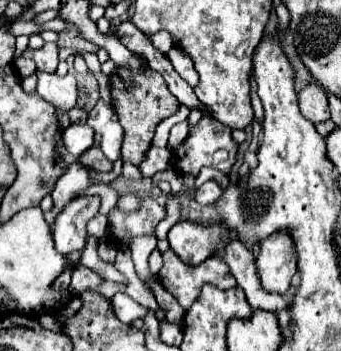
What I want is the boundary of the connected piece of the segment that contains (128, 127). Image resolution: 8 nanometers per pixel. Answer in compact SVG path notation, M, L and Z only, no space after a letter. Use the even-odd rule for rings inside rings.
M141 55L141 63L143 65L139 69L115 67L113 73L109 75L113 109L119 115L119 123L123 127L123 131L125 131L121 155L123 155L123 161L131 161L135 165L139 165L145 159L145 153L147 153L147 149L151 145L155 125L159 121L163 121L165 117L177 113L177 109L179 109L179 101L167 89L167 81L163 79L163 75L159 71L153 71L147 65L143 55Z

